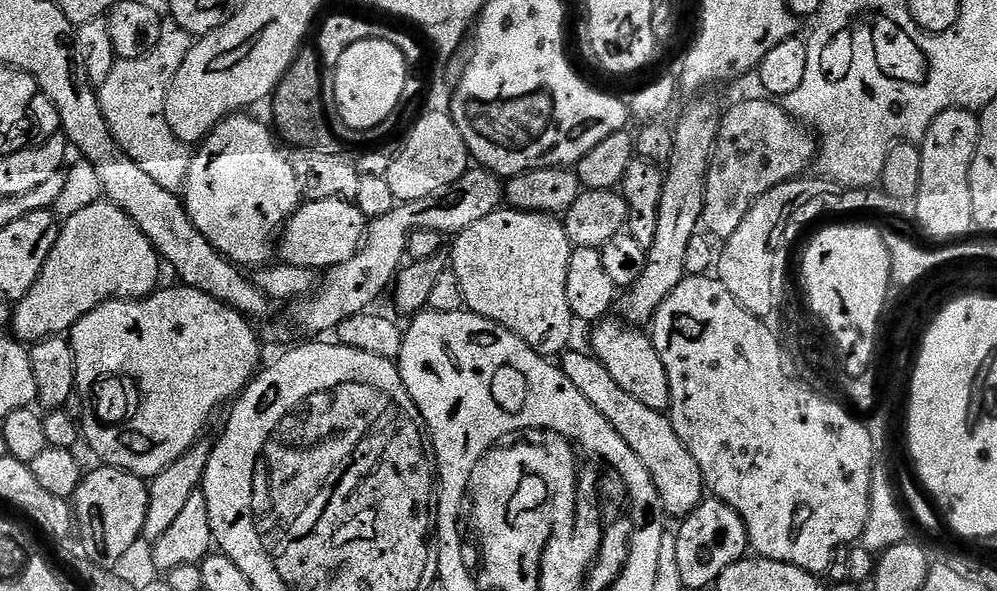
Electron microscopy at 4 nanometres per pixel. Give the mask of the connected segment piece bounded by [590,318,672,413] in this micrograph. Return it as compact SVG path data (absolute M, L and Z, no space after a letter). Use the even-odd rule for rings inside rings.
M605 318L591 329L591 355L602 361L606 370L610 370L614 382L618 382L618 386L622 386L626 394L638 398L638 402L643 402L650 410L667 413L672 406L670 378L666 378L666 366L662 366L662 358L658 358L658 350L652 345L651 335L647 331L638 332L634 329L637 327L627 323L619 324L612 319Z

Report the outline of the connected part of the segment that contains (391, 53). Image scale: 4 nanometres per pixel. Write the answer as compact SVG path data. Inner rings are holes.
M363 40L354 42L334 66L330 76L330 92L336 95L336 112L348 128L356 132L368 132L379 124L384 124L396 112L400 99L405 99L410 79L410 66L390 42Z

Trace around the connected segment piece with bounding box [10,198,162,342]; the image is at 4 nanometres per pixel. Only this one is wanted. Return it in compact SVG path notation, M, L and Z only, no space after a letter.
M100 198L97 204L80 208L63 221L58 242L50 250L38 282L11 309L11 331L21 342L64 336L90 310L107 300L143 300L151 296L161 283L160 268L162 261L150 238L122 209Z

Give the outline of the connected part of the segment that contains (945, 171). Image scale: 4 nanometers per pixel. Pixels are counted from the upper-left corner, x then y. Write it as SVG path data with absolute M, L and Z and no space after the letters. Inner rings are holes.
M951 108L926 130L918 147L922 154L922 186L916 195L915 223L940 242L956 242L974 228L974 201L970 199L970 166L978 150L980 117L971 108Z

